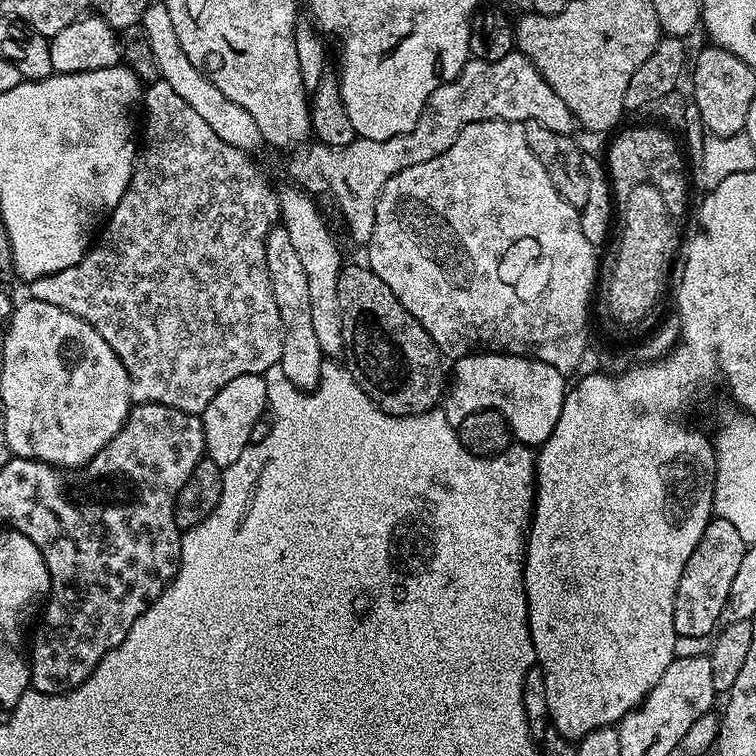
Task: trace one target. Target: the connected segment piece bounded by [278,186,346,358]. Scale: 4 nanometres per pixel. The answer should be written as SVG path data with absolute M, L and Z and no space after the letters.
M299 187L280 188L280 220L290 234L290 243L302 261L306 273L306 283L310 294L310 319L314 325L314 335L318 337L318 346L324 351L325 357L340 358L345 355L344 339L342 338L342 314L340 313L340 250L336 246L336 240L328 229L322 213L316 209L316 204L307 191Z

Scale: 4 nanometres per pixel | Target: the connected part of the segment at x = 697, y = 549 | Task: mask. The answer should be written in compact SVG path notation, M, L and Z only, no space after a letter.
M713 518L708 523L702 538L698 538L698 546L694 546L694 554L690 554L690 562L686 562L686 570L682 570L682 578L678 582L678 594L674 598L674 630L677 636L711 637L717 631L724 616L724 607L730 598L730 586L738 575L738 566L745 551L742 534L734 530L732 523L719 518Z

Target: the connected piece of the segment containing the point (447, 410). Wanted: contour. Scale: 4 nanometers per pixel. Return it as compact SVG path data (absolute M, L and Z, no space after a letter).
M503 352L462 356L453 364L456 365L453 368L451 365L450 379L442 396L442 410L446 414L446 422L459 426L464 419L470 418L470 414L489 408L506 418L513 437L525 446L539 446L546 442L546 438L550 438L554 426L558 426L558 414L562 414L566 391L565 373L554 370L554 366L546 362L532 360L529 356L506 356Z

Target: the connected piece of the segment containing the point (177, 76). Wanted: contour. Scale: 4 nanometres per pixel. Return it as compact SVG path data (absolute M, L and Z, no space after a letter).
M153 2L148 7L142 21L142 31L150 42L150 48L154 50L160 79L167 82L203 118L206 126L210 126L210 130L214 130L214 134L218 134L222 142L230 142L230 146L243 152L255 153L255 148L261 147L262 141L254 118L250 118L250 114L246 114L246 110L242 110L238 102L230 102L230 98L226 98L226 94L222 94L222 90L218 90L214 82L207 80L196 69L194 62L190 62L190 58L186 58L186 50L182 50L182 42L178 42L178 34L174 30L174 22L170 22L170 10L166 10L162 2Z

